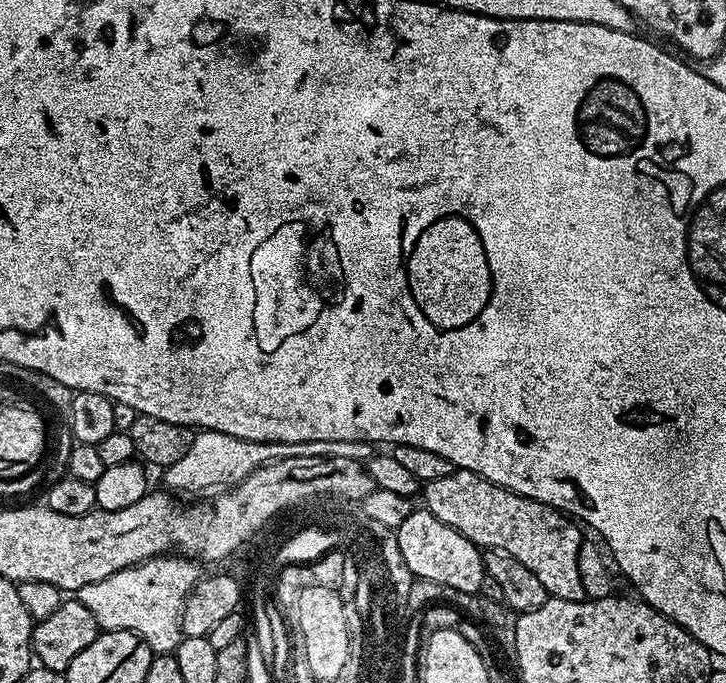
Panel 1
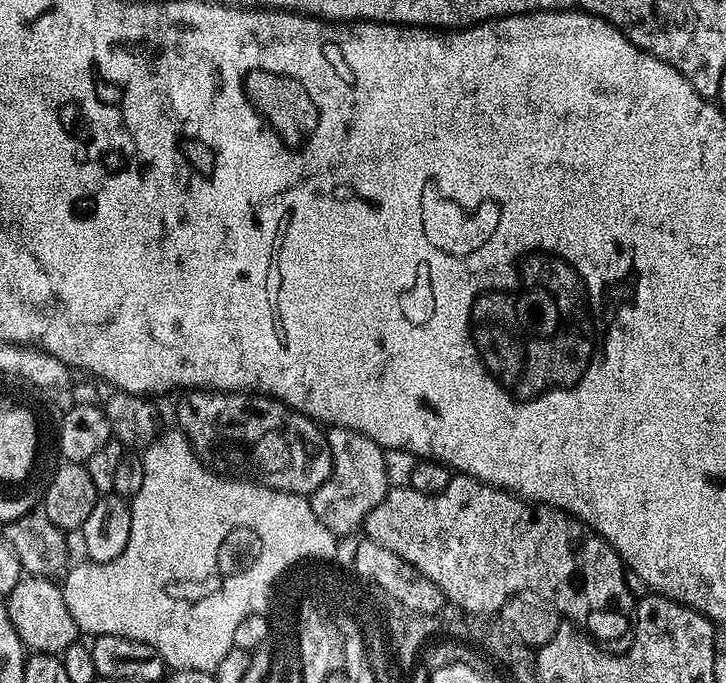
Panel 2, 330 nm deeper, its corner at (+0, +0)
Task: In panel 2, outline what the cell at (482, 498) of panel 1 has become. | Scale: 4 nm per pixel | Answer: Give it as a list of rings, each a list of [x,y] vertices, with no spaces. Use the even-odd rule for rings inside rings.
[[[453,475],[446,490],[442,490],[442,494],[437,496],[418,494],[418,490],[410,487],[389,488],[388,493],[382,498],[382,502],[378,502],[378,506],[374,506],[374,510],[370,510],[370,514],[364,519],[363,531],[366,533],[367,539],[386,546],[386,550],[394,550],[394,554],[398,554],[398,558],[406,558],[406,562],[410,562],[410,566],[422,570],[422,574],[426,574],[426,578],[430,578],[430,582],[434,582],[434,586],[438,586],[438,590],[442,590],[445,601],[458,605],[466,614],[472,615],[473,612],[476,616],[485,615],[484,617],[487,617],[489,614],[499,613],[500,609],[504,607],[507,597],[521,592],[533,592],[535,596],[541,596],[548,601],[565,621],[575,624],[577,628],[587,633],[597,645],[607,646],[612,650],[623,649],[629,643],[634,631],[634,601],[630,590],[627,589],[626,565],[620,559],[620,555],[600,537],[599,532],[561,509],[529,502],[513,493],[505,492],[502,488],[493,488],[491,484],[483,484],[472,476]]]

